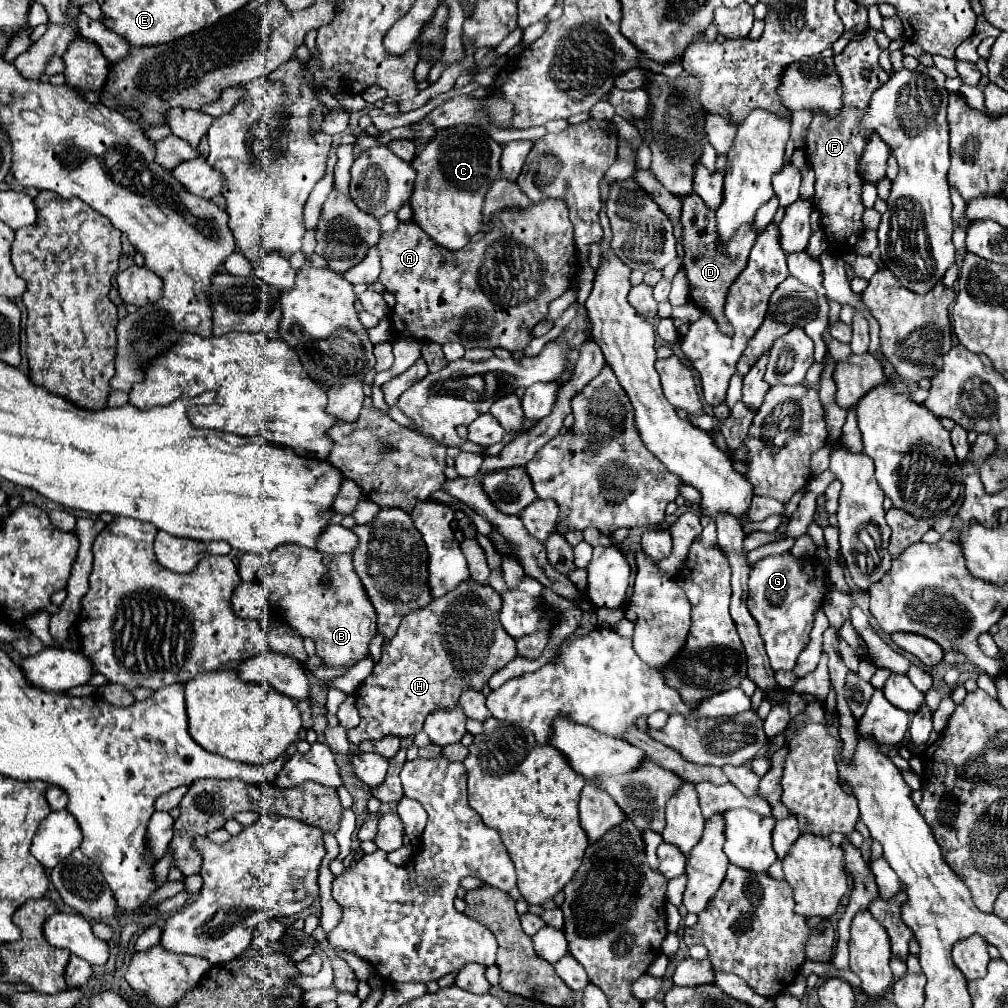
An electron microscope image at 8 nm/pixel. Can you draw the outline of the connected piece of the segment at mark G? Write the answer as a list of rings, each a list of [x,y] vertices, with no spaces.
[[[789,554],[769,556],[753,564],[747,608],[759,624],[767,656],[773,670],[793,670],[797,656],[809,642],[813,612],[827,594],[827,574],[817,560],[797,560]]]

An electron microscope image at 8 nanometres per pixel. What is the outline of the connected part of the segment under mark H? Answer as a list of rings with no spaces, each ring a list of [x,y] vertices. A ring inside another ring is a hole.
[[[469,578],[463,584],[459,584],[459,588],[455,588],[453,592],[447,592],[447,596],[435,598],[431,606],[423,608],[423,612],[407,614],[393,640],[383,646],[381,660],[375,664],[373,674],[365,678],[355,692],[361,724],[347,732],[349,742],[359,744],[367,738],[377,740],[383,736],[415,736],[423,728],[425,716],[435,708],[455,706],[463,688],[481,690],[497,670],[501,670],[515,658],[515,640],[501,626],[499,610],[499,592],[495,592],[491,586],[479,584],[473,578]]]

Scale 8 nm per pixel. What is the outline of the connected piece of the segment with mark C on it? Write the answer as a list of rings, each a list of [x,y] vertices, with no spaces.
[[[445,128],[439,130],[437,136],[419,148],[411,166],[417,170],[415,188],[411,194],[413,206],[413,220],[443,248],[447,250],[461,250],[469,244],[471,236],[475,236],[483,228],[483,204],[489,186],[499,178],[499,158],[501,158],[501,144],[497,144],[489,134],[475,132],[469,128]]]

